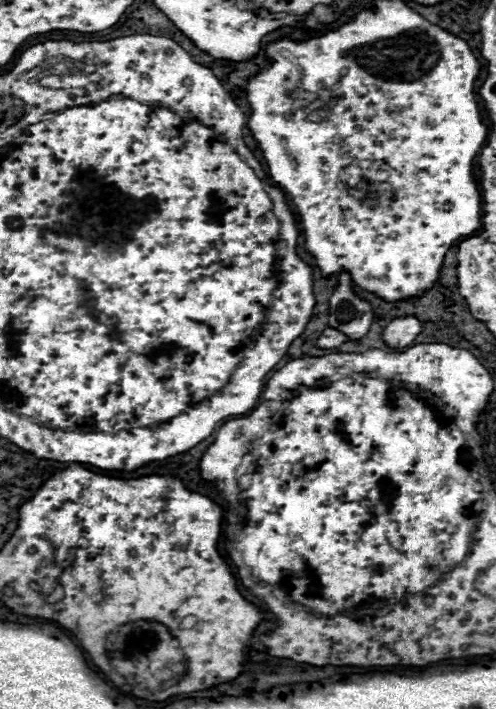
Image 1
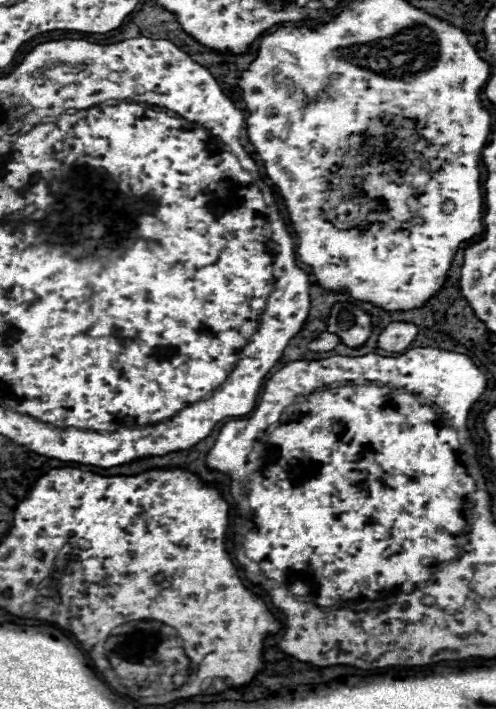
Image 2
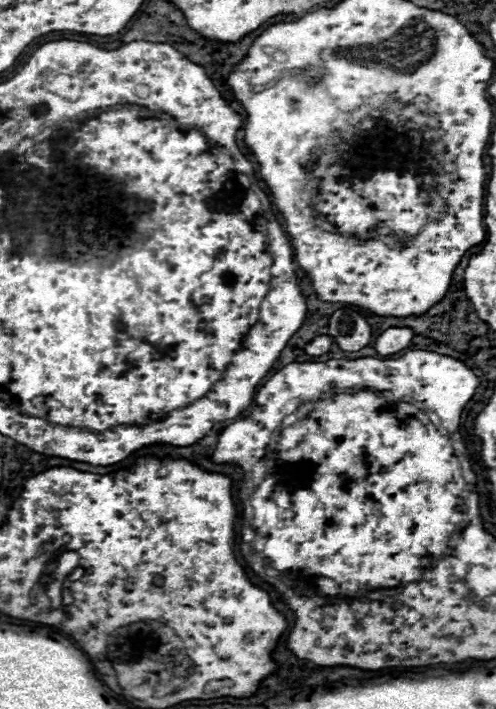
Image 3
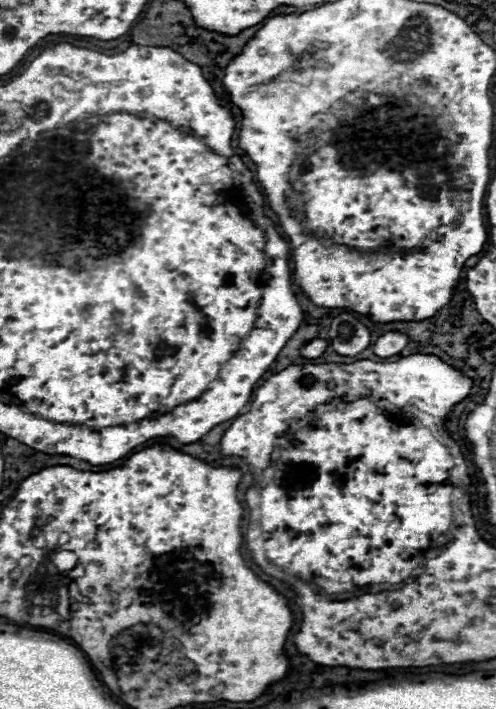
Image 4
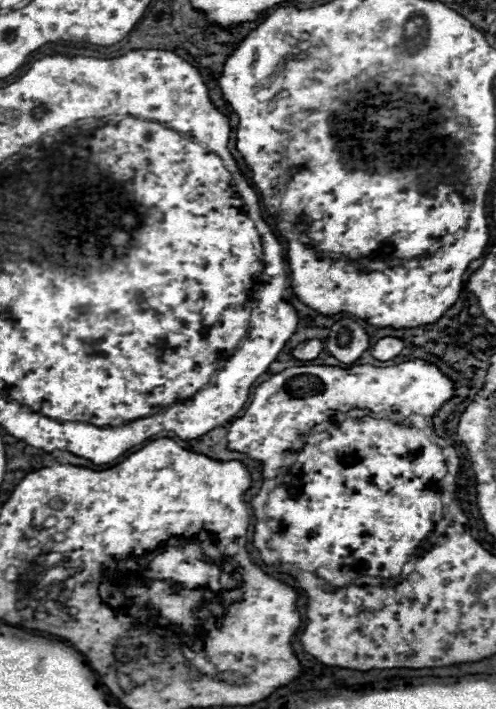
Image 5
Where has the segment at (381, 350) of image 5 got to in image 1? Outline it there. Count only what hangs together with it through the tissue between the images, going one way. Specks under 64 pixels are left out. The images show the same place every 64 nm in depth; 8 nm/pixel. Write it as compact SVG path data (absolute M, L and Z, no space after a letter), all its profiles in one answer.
M414 316L394 318L382 332L382 340L388 348L406 348L422 332L422 322Z

